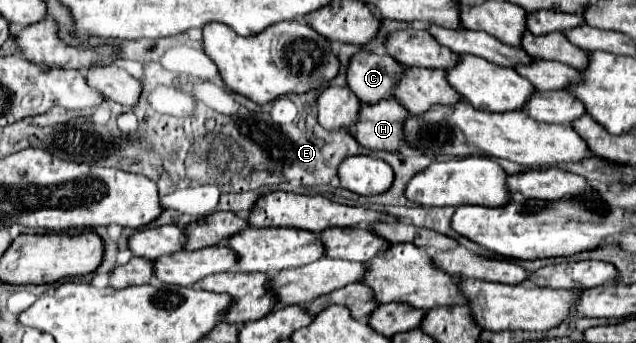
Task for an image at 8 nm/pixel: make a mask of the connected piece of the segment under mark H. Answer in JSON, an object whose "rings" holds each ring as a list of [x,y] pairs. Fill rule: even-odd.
{"rings":[[[394,98],[382,100],[374,106],[362,104],[360,122],[352,126],[350,132],[366,148],[398,152],[402,146],[406,146],[404,122],[408,116],[410,112]]]}

